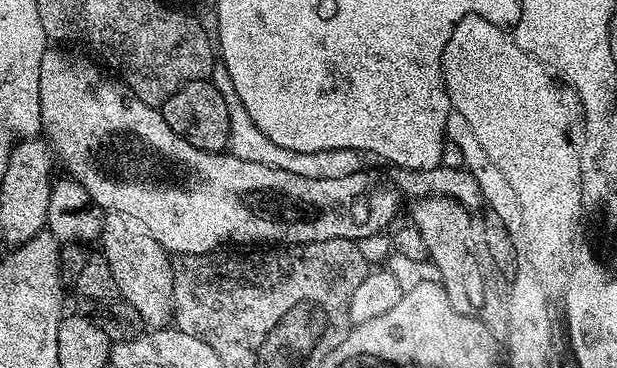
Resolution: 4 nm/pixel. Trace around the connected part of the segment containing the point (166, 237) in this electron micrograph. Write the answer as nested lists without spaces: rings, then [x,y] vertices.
[[[46,49],[41,58],[41,68],[39,69],[40,89],[41,89],[41,125],[44,134],[49,134],[49,139],[53,142],[53,147],[61,151],[61,159],[65,162],[65,167],[70,176],[79,180],[87,189],[89,198],[98,207],[106,212],[118,211],[124,215],[140,221],[163,245],[165,250],[177,255],[208,255],[216,252],[220,243],[225,243],[228,239],[234,239],[237,243],[249,243],[245,245],[292,245],[294,243],[310,243],[311,241],[327,241],[328,239],[351,239],[358,241],[367,235],[377,235],[381,230],[392,221],[397,215],[397,210],[401,207],[403,195],[388,174],[376,175],[373,169],[362,169],[359,172],[351,173],[350,176],[333,177],[330,179],[309,179],[307,176],[297,176],[295,173],[284,171],[281,168],[272,167],[269,164],[259,164],[255,161],[241,160],[239,157],[230,153],[218,153],[215,151],[204,151],[191,141],[179,137],[171,125],[161,115],[160,110],[143,101],[132,91],[126,83],[121,82],[120,78],[106,73],[100,66],[96,67],[93,63],[88,63],[85,59],[80,59],[77,55],[68,55],[65,49]]]

